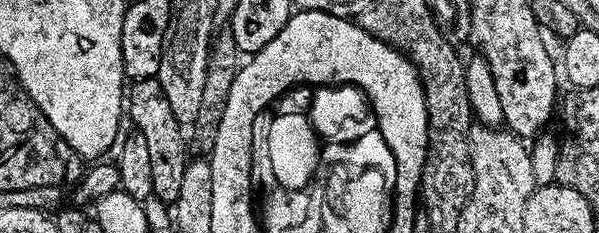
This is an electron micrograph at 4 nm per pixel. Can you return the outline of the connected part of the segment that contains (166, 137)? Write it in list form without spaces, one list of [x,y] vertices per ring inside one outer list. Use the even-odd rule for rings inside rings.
[[[140,78],[128,90],[128,115],[134,122],[136,133],[144,136],[148,144],[150,162],[152,164],[153,195],[162,202],[172,204],[176,196],[180,196],[180,183],[184,177],[184,168],[188,161],[188,142],[183,136],[184,128],[172,116],[172,107],[168,104],[168,96],[164,96],[164,88],[160,88],[157,78]]]

